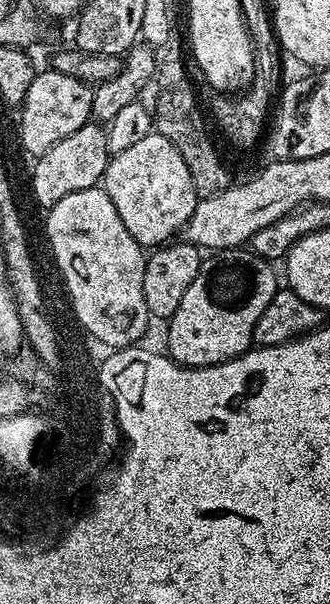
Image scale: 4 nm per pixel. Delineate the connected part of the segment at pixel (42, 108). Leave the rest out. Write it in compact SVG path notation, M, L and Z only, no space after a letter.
M53 68L35 73L34 79L28 84L28 90L20 103L22 115L18 118L18 138L22 141L22 146L31 156L37 156L48 152L52 144L64 140L64 136L72 136L80 127L91 121L91 108L93 104L94 90L85 82L81 82L76 76L65 74Z

